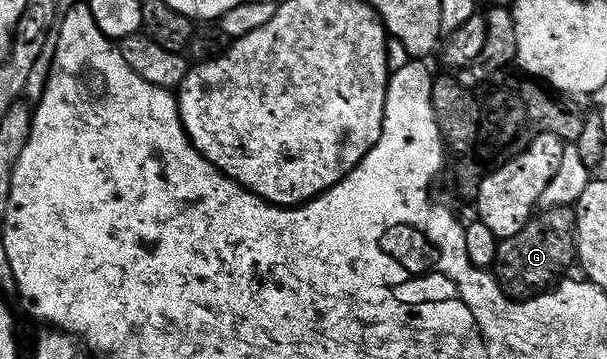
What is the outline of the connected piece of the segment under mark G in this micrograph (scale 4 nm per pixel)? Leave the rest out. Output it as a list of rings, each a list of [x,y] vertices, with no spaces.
[[[561,206],[551,210],[542,210],[531,218],[527,226],[516,236],[503,238],[498,244],[496,277],[499,282],[526,290],[537,282],[550,282],[561,279],[566,269],[576,262],[578,253],[578,215],[575,207]]]

